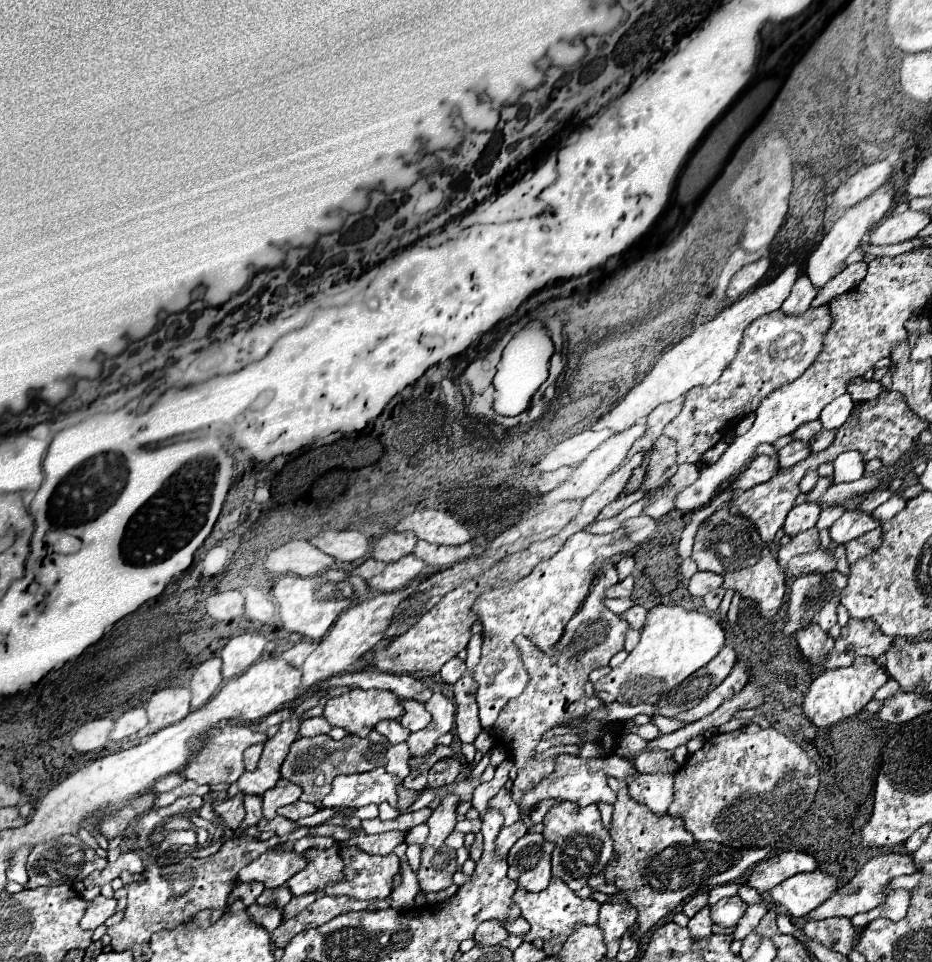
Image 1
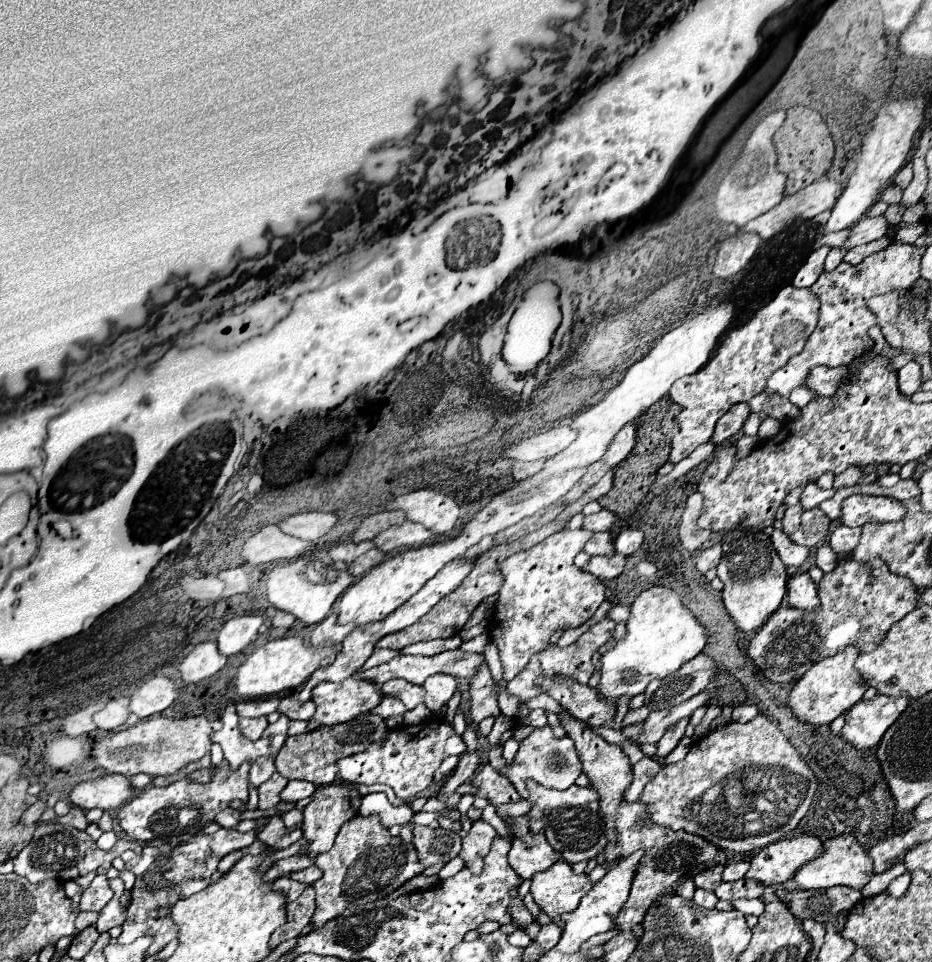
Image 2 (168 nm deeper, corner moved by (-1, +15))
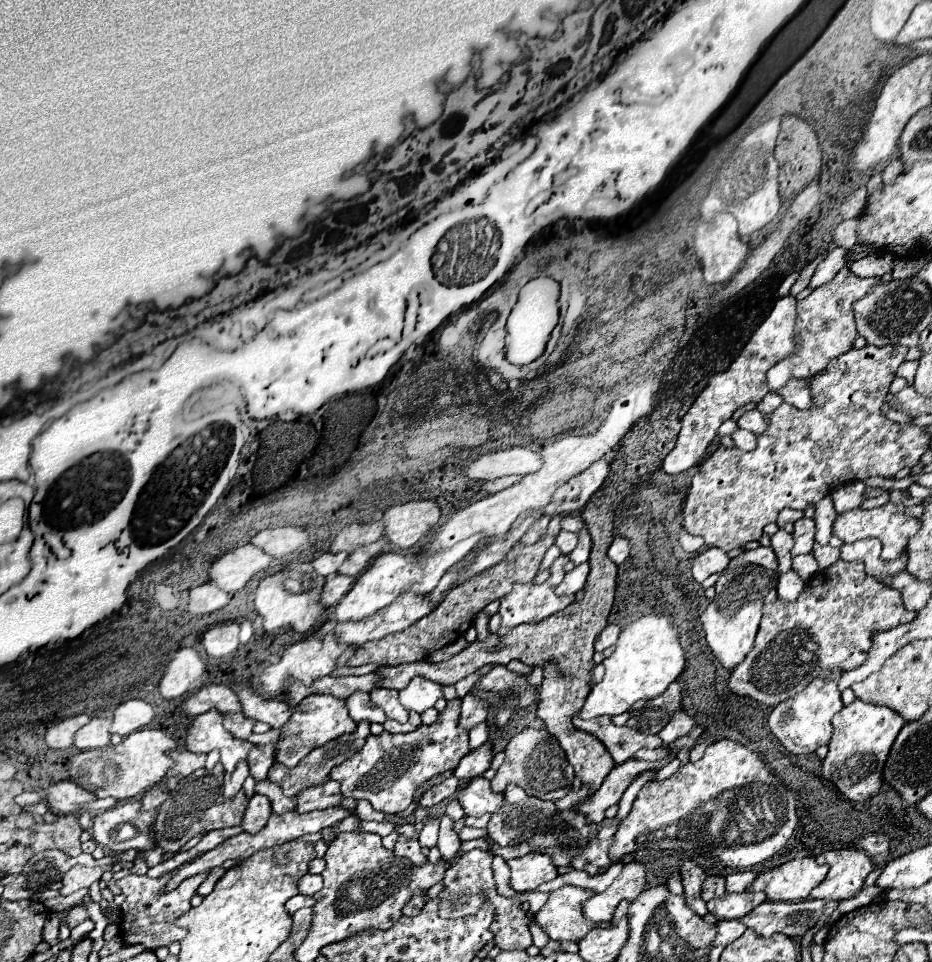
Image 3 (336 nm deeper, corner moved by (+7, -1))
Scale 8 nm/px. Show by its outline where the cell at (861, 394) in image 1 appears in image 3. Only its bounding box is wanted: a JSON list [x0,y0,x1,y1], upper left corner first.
[779,380,813,410]

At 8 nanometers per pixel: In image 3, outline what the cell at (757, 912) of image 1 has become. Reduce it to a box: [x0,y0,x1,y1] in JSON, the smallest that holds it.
[715,920,747,946]

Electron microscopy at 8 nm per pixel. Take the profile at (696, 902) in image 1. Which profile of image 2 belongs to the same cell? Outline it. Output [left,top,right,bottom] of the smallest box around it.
[695,864,723,890]

